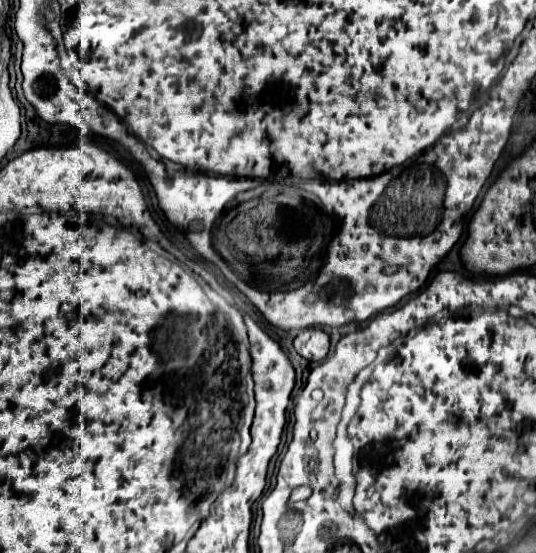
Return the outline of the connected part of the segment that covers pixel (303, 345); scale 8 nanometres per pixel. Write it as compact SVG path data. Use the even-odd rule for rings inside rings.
M306 328L294 338L294 348L302 358L310 362L318 362L326 358L330 350L330 338L320 328Z

